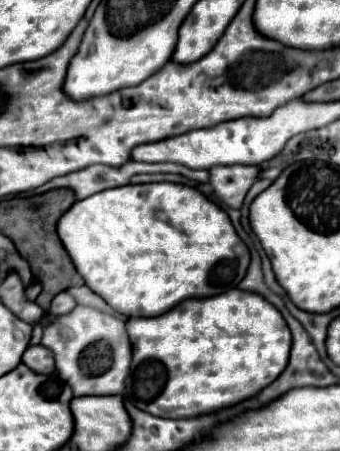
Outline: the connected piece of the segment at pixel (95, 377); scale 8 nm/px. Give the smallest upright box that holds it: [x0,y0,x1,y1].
[41,306,131,396]

